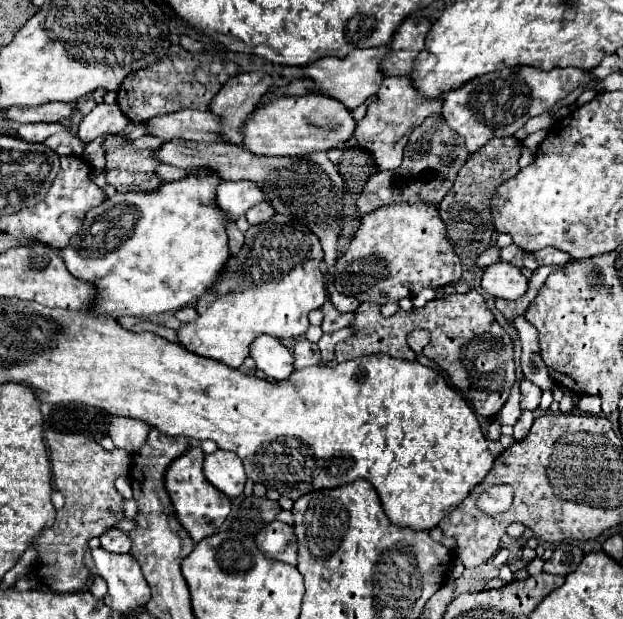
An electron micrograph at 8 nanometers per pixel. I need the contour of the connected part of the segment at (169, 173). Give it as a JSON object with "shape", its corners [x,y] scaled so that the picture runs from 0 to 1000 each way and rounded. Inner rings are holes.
{"shape":[[[255,270],[255,279],[252,279],[252,286],[262,292],[284,292],[284,289],[294,289],[297,283],[303,283],[303,279],[281,273],[281,270]]]}

